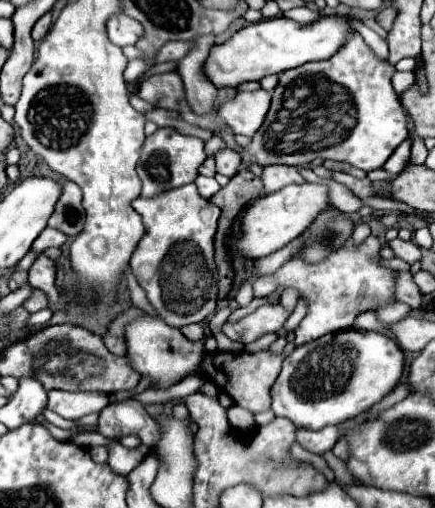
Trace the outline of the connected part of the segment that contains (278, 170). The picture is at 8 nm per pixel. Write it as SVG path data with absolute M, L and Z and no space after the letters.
M268 165L268 167L264 167L262 183L264 183L266 193L274 193L286 185L292 185L292 183L304 183L304 177L300 175L298 167Z

